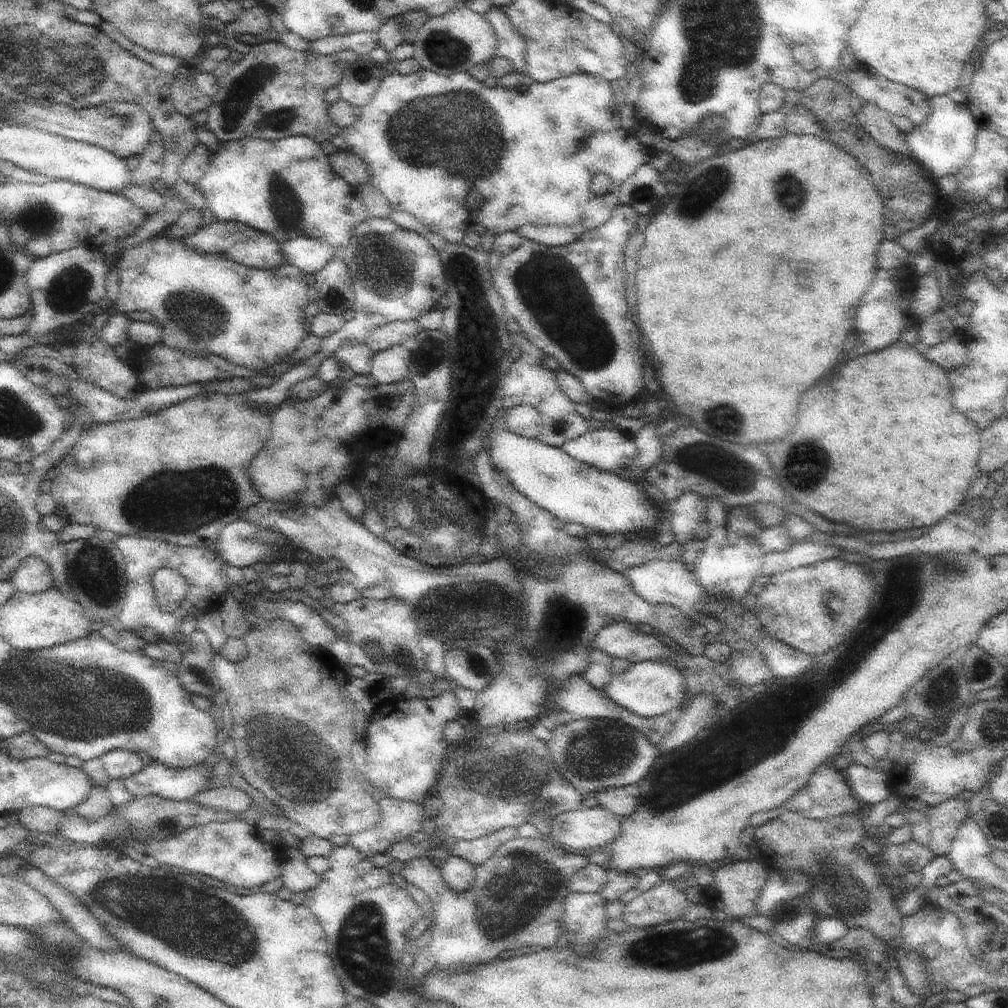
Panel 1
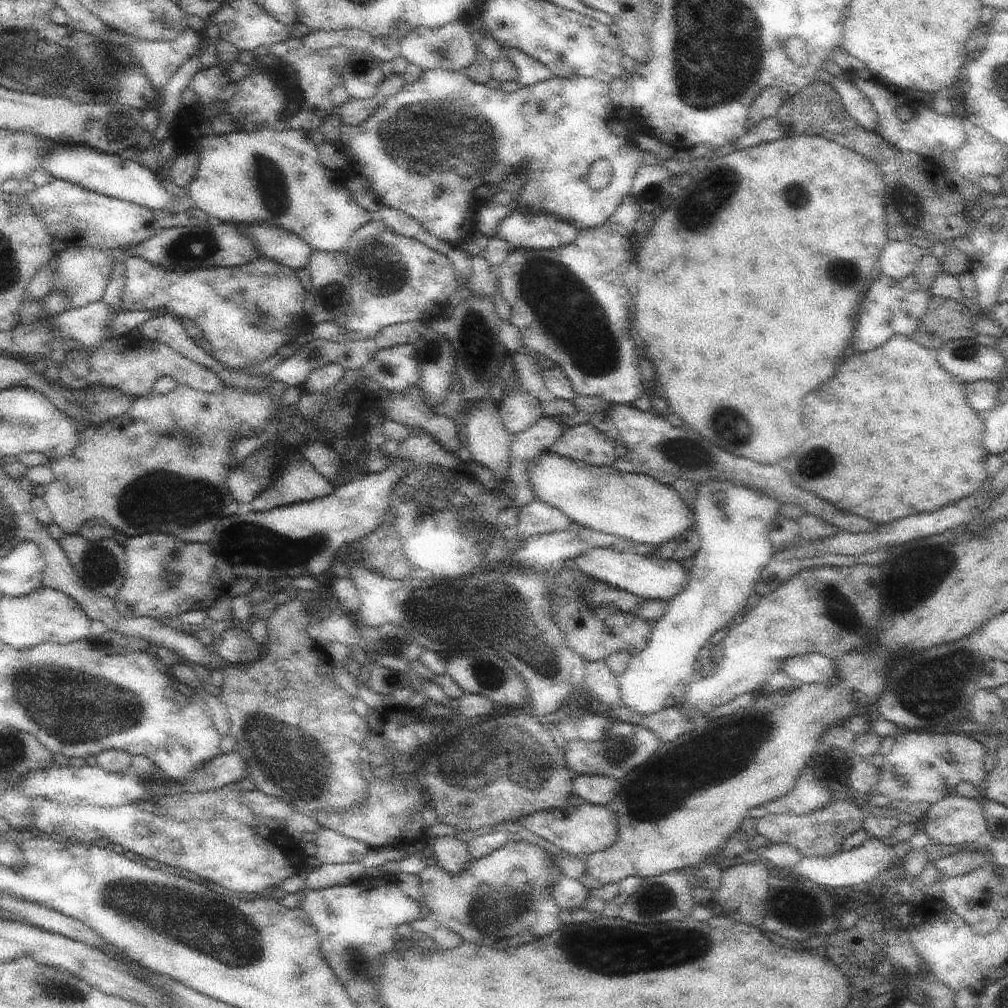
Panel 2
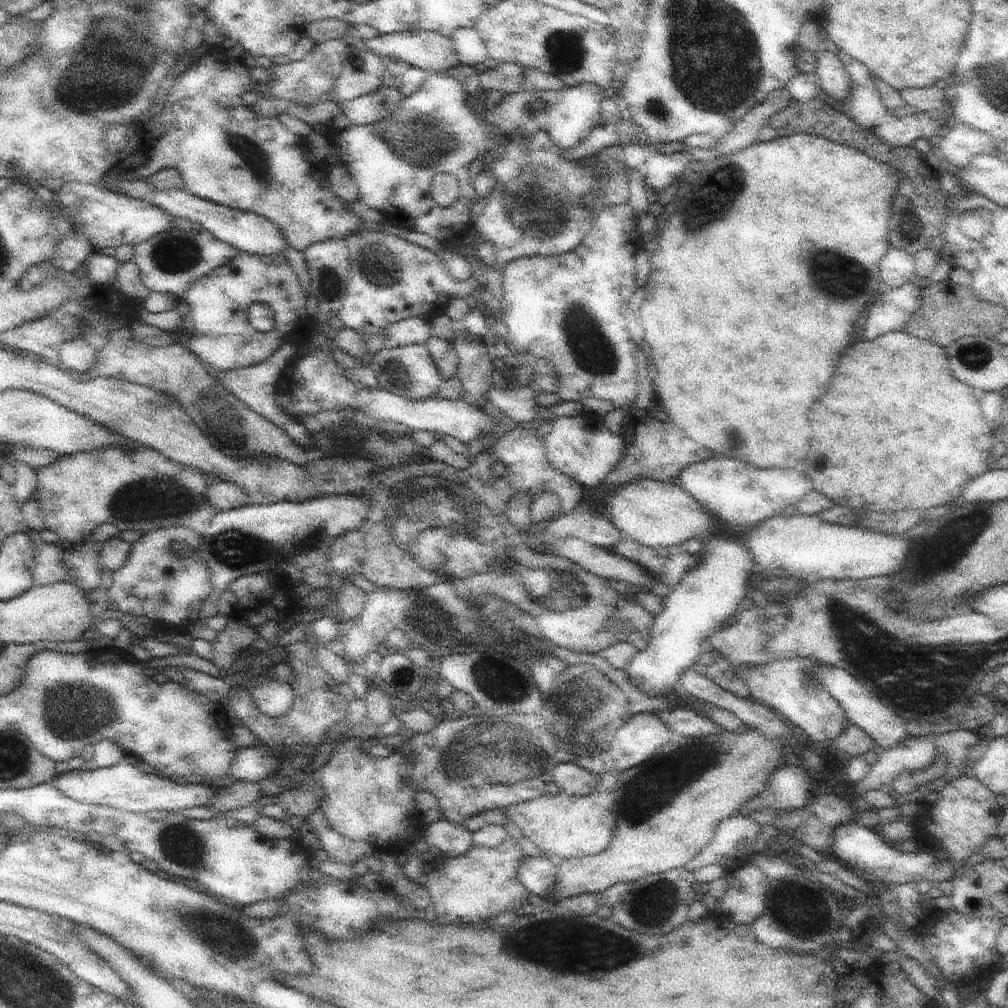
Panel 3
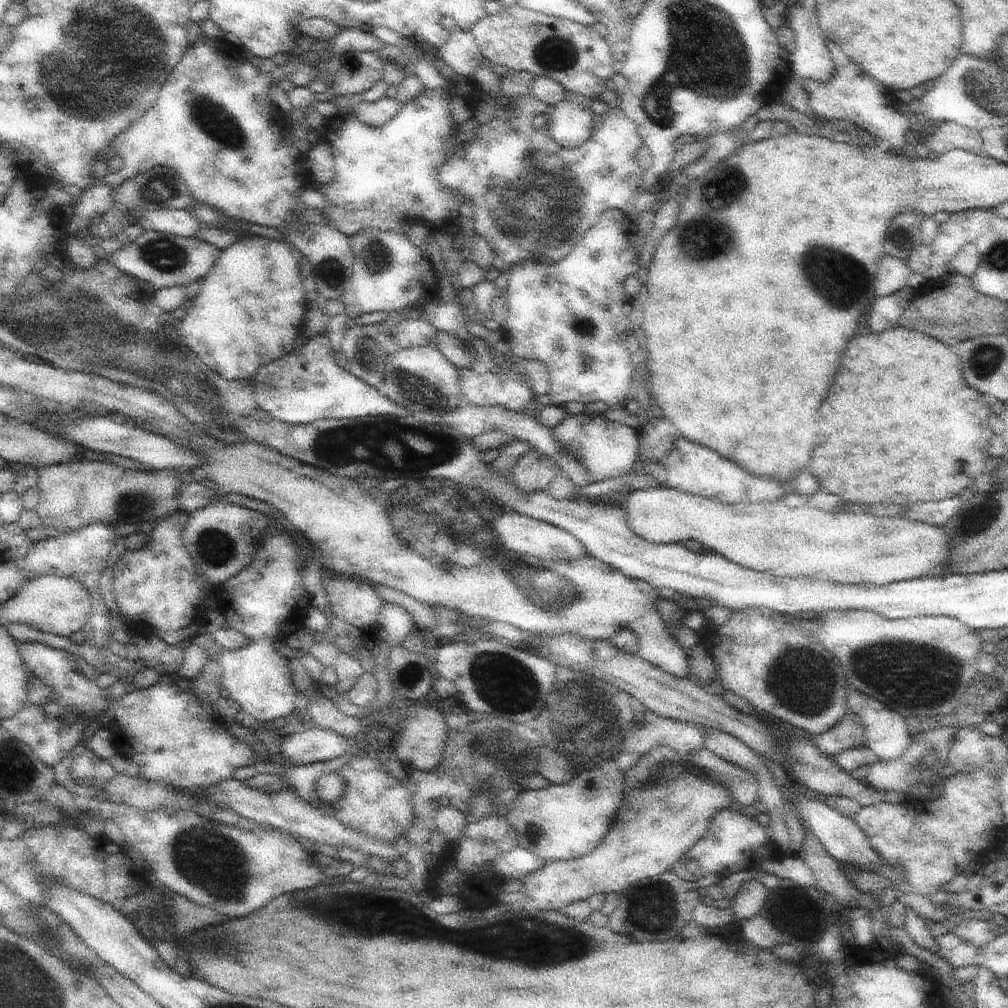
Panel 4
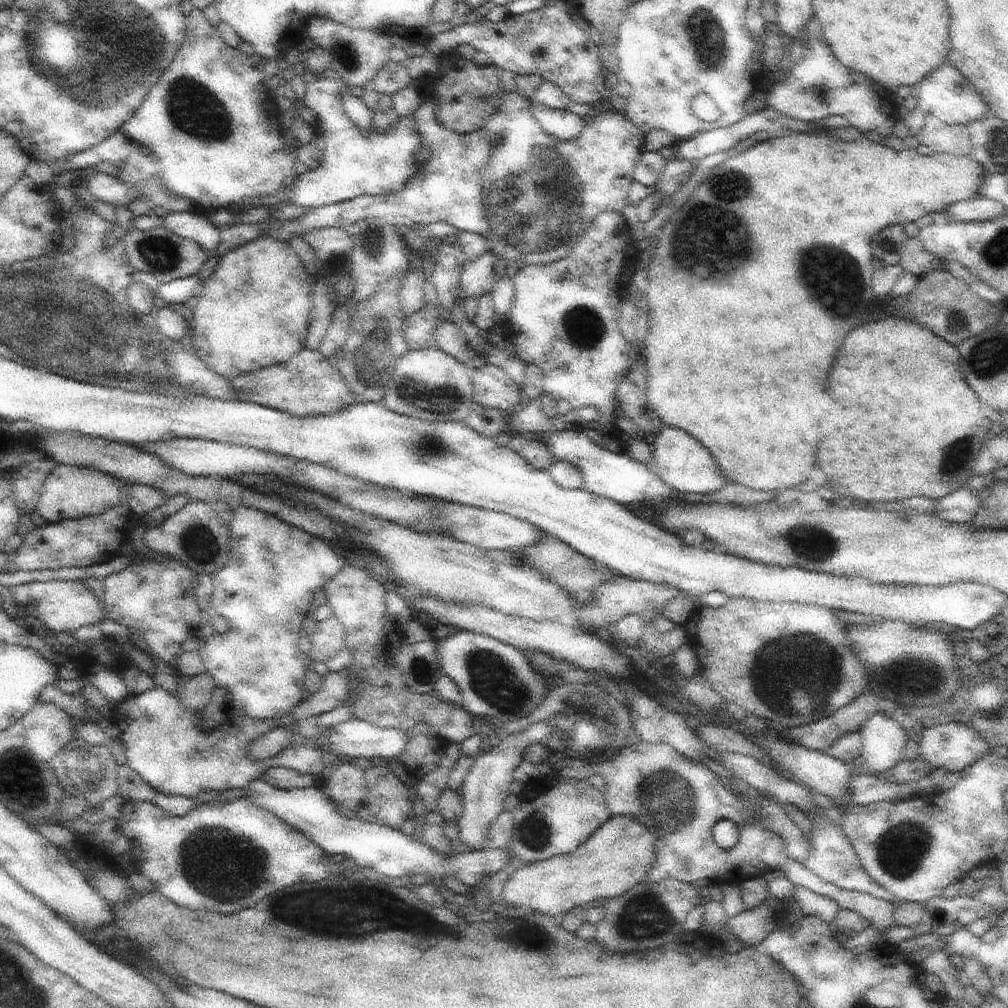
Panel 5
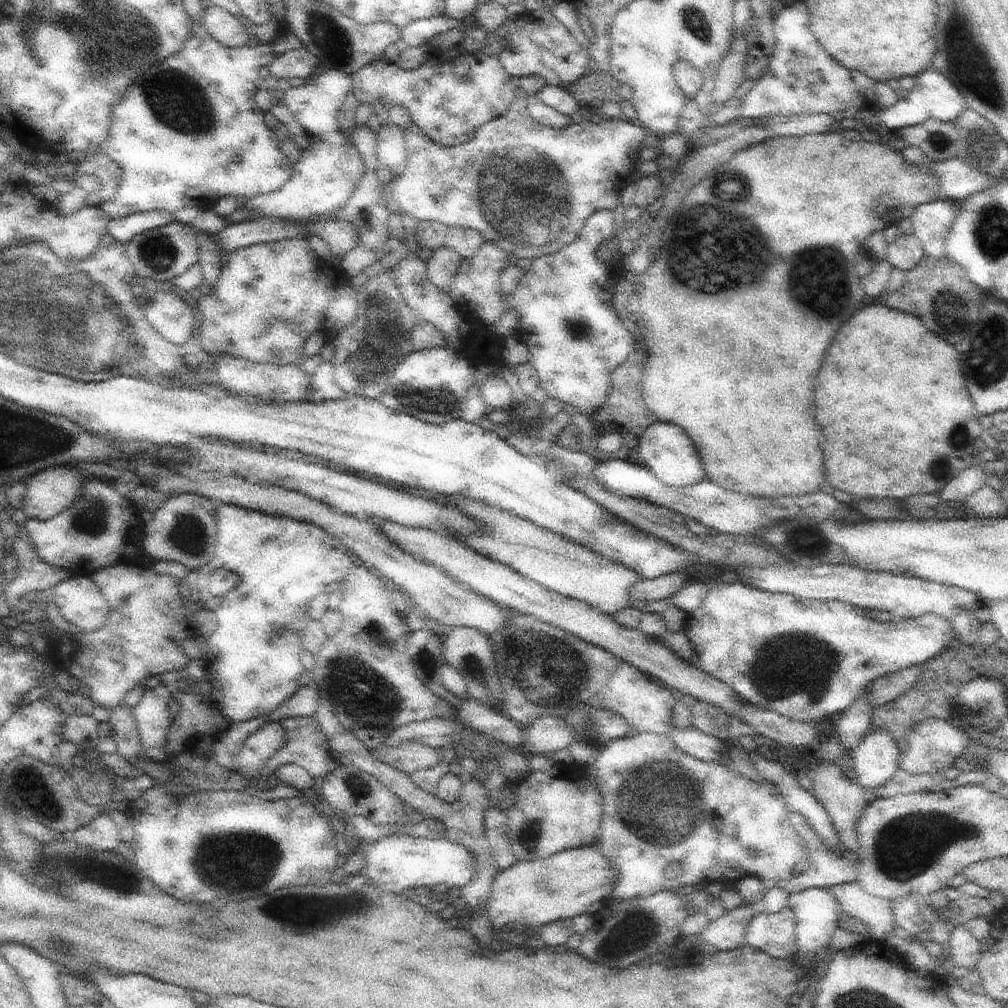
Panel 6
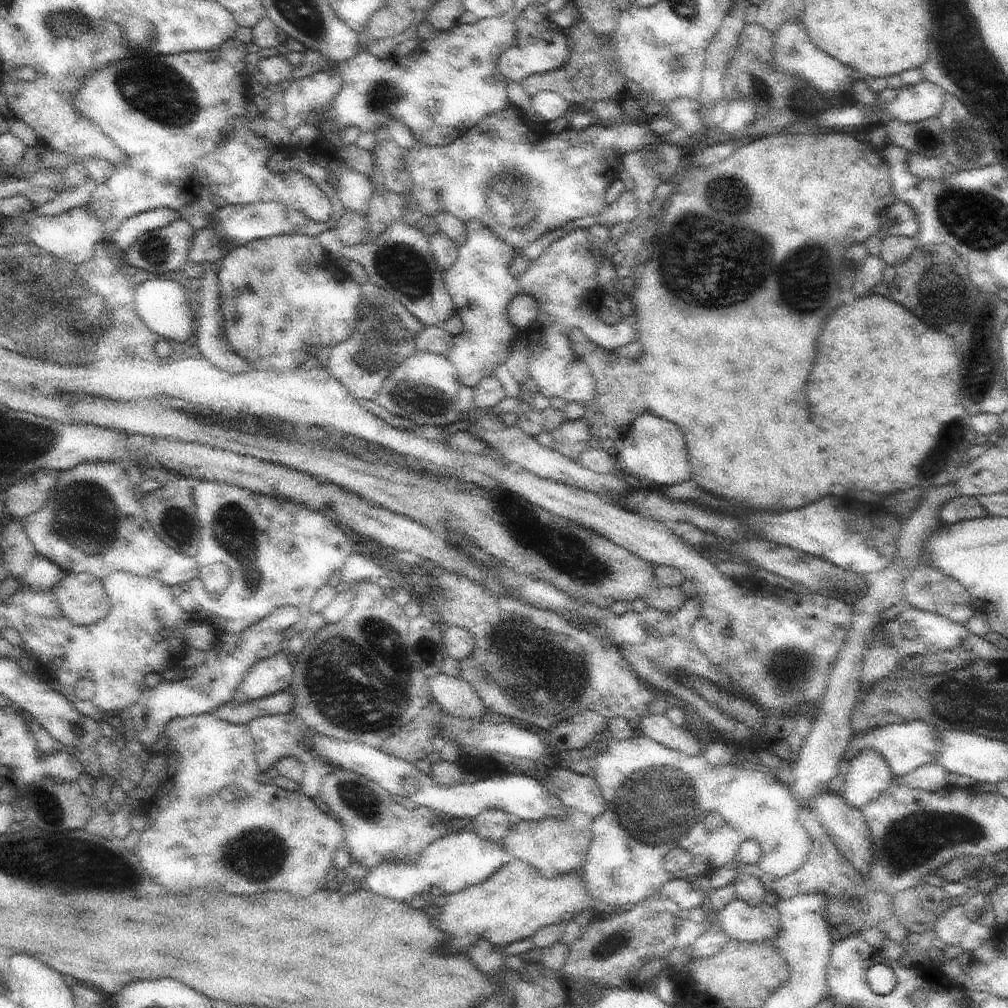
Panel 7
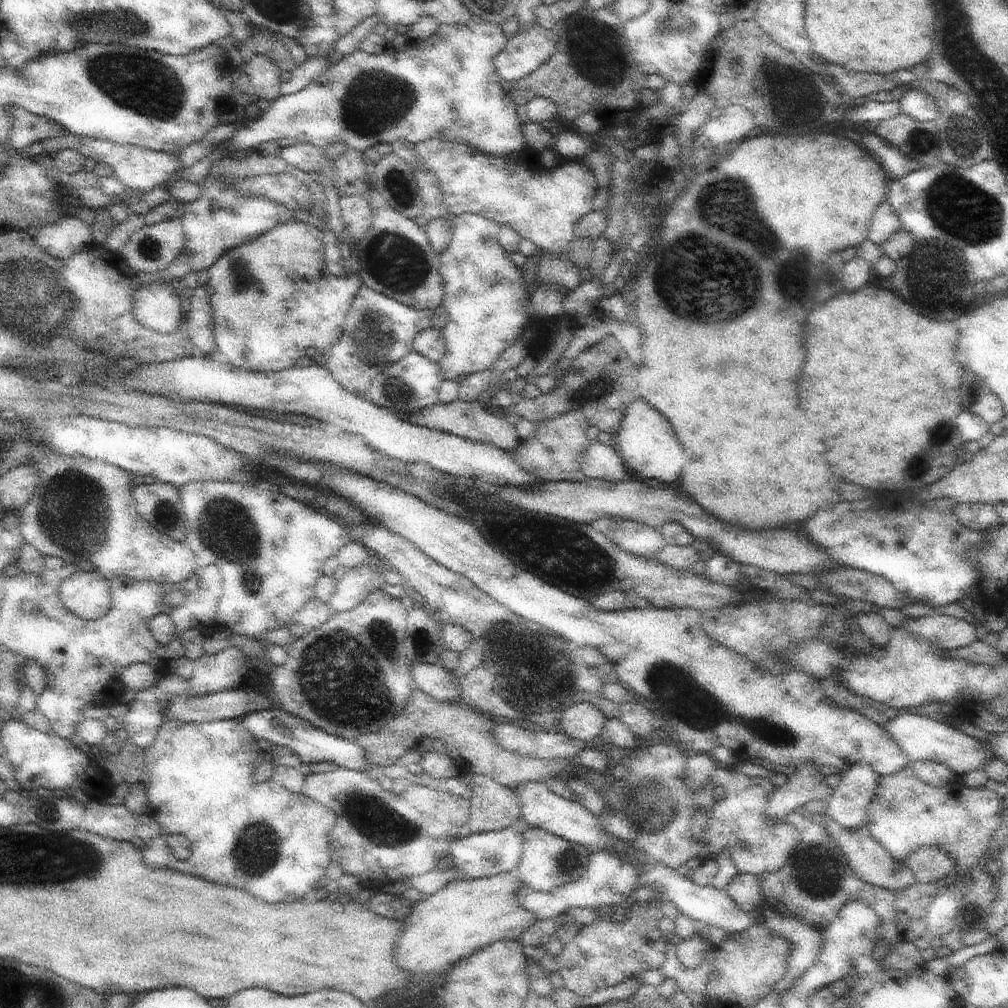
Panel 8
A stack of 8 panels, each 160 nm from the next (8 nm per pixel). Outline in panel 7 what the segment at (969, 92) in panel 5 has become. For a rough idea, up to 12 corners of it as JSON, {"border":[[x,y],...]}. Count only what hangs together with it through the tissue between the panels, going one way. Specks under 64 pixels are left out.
{"border":[[926,79],[882,103],[890,118],[918,123],[940,117],[947,91]]}

